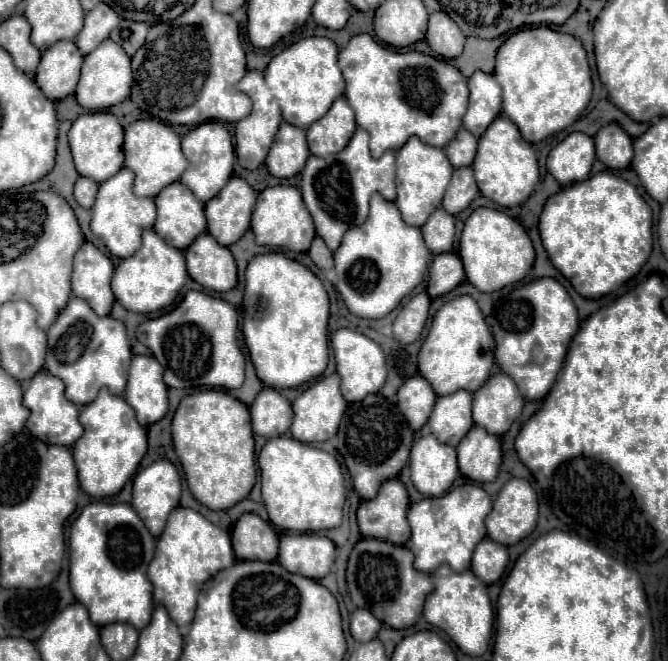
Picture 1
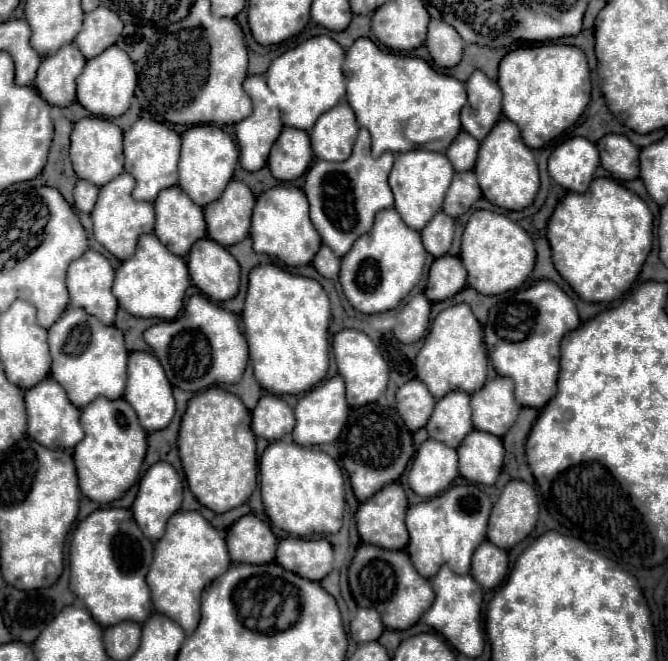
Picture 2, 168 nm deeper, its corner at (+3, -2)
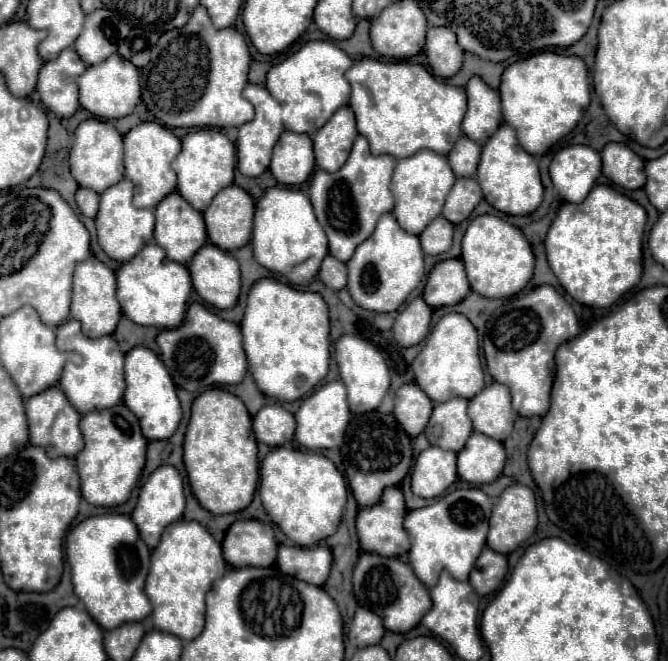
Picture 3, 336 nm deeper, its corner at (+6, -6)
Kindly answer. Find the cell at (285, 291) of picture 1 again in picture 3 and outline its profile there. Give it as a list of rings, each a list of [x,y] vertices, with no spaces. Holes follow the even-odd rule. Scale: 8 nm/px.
[[[261,279],[249,291],[241,331],[249,369],[267,397],[295,401],[325,379],[331,361],[329,313],[319,293],[299,291],[275,279]]]

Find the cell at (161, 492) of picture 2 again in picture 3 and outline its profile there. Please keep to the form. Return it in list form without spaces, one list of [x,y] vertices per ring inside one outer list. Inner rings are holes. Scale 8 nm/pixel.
[[[161,465],[159,469],[155,469],[149,479],[143,483],[141,491],[139,491],[139,499],[135,505],[135,511],[131,513],[135,525],[139,527],[139,535],[141,539],[153,549],[159,543],[159,537],[163,533],[163,529],[171,523],[175,523],[177,519],[181,519],[185,509],[185,493],[183,493],[183,477],[181,473],[171,467],[171,465]]]

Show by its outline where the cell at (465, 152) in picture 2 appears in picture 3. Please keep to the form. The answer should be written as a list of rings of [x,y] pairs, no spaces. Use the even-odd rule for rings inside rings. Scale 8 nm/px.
[[[463,135],[451,149],[449,163],[457,177],[475,177],[479,157],[481,157],[481,145]]]

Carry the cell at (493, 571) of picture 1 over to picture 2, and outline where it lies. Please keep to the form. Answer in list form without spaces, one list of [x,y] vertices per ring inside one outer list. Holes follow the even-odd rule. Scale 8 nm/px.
[[[482,541],[478,551],[474,551],[472,557],[472,577],[484,587],[492,589],[496,587],[508,571],[508,555],[504,549],[496,547],[490,541]]]

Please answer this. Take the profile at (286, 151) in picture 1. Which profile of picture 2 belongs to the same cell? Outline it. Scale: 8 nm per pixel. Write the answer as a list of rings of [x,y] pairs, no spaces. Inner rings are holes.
[[[284,127],[268,159],[268,169],[272,177],[280,181],[298,179],[310,167],[310,163],[312,163],[312,147],[308,133],[302,129]]]

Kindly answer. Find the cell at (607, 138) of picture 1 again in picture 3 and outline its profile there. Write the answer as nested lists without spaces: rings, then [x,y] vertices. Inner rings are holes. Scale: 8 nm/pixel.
[[[609,143],[601,151],[603,175],[623,189],[641,189],[647,181],[645,161],[623,143]]]

